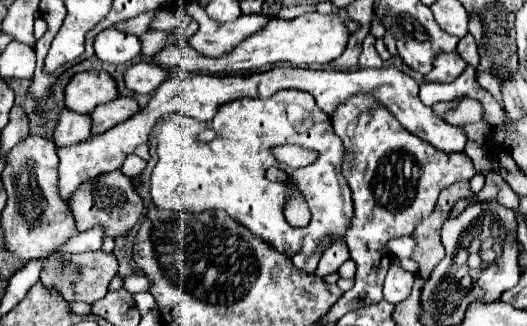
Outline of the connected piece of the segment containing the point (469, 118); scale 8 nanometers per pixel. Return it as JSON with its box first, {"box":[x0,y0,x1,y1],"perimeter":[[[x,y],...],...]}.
{"box":[443,100,483,126],"perimeter":[[[461,100],[455,108],[445,112],[443,120],[453,126],[463,126],[469,122],[479,122],[481,116],[483,116],[483,108],[479,108],[479,104],[475,104],[475,100]]]}

